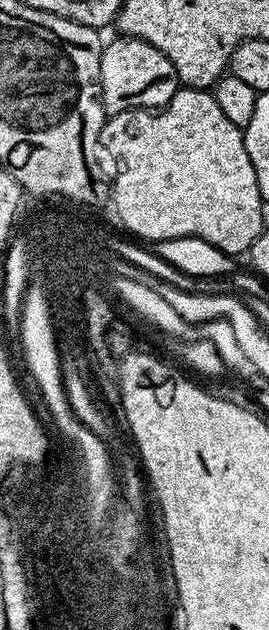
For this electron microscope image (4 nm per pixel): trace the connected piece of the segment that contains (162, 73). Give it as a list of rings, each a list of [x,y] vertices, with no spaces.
[[[121,35],[120,40],[112,40],[103,45],[100,53],[100,97],[104,103],[104,111],[108,116],[117,116],[130,110],[159,110],[174,98],[181,88],[178,70],[174,70],[174,62],[158,50],[158,46],[150,46],[150,42],[139,40],[137,36]]]

